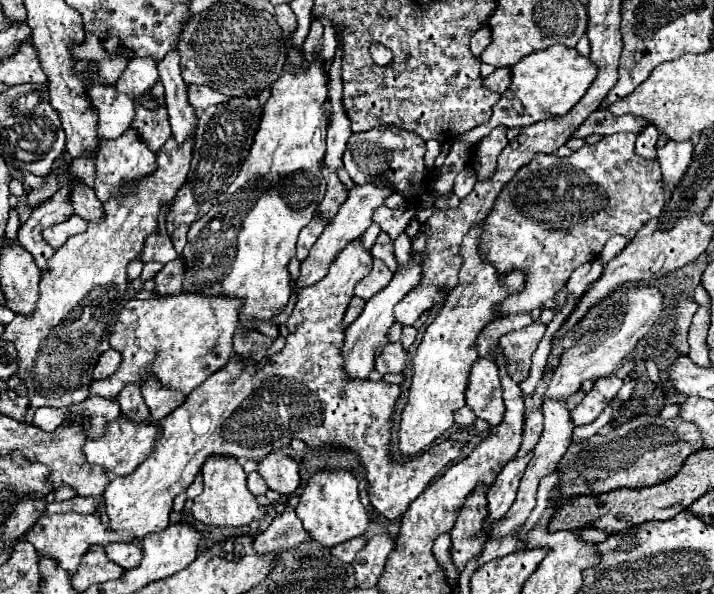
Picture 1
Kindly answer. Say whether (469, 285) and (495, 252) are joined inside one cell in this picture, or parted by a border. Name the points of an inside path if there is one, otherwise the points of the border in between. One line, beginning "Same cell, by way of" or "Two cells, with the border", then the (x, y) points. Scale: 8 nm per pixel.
Two cells, with the border (481, 225), (483, 230), (479, 245), (481, 257), (490, 262), (501, 275), (520, 271), (524, 273), (525, 279)

